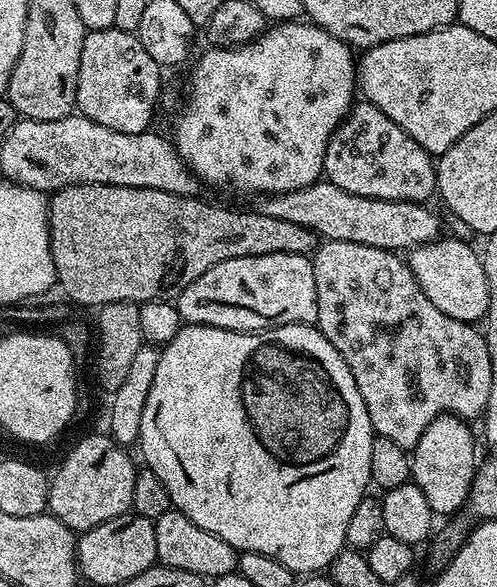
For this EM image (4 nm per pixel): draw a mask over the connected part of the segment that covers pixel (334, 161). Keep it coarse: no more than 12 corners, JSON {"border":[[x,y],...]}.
{"border":[[360,101],[328,138],[323,178],[358,197],[427,202],[436,164]]}

